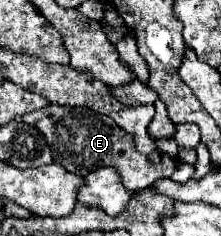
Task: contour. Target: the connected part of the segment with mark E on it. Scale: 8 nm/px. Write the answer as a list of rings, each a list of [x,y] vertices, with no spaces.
[[[48,105],[44,109],[38,109],[36,113],[26,113],[22,117],[24,123],[36,125],[44,135],[46,141],[54,147],[54,161],[60,163],[64,169],[86,175],[100,167],[112,167],[118,171],[122,185],[128,191],[142,191],[150,187],[156,179],[170,177],[176,169],[176,161],[166,153],[154,153],[150,157],[140,155],[134,149],[134,141],[130,133],[124,133],[110,117],[94,113],[90,109],[78,109],[78,107],[60,107],[60,105]]]

